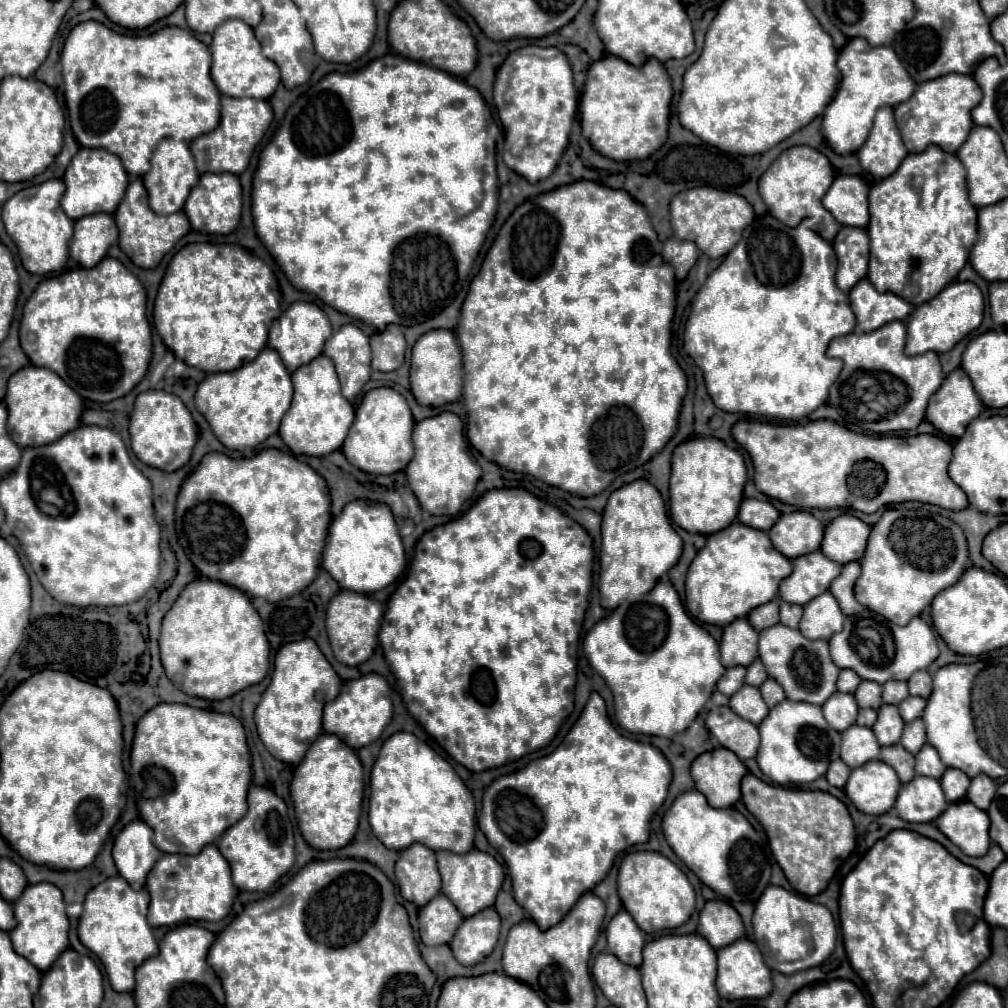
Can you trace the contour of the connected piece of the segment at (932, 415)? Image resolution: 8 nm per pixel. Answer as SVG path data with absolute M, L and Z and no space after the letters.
M957 367L931 395L925 417L947 437L959 437L967 429L967 423L981 413L981 409L983 403L973 385L969 387L967 373Z

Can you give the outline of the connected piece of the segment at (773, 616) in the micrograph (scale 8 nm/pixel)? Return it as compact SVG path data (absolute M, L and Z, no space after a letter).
M769 601L769 603L755 607L749 613L749 623L757 631L763 631L763 627L771 627L771 625L779 623L779 601Z

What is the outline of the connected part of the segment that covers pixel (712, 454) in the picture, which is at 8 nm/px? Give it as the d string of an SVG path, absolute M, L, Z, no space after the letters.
M691 437L679 443L671 457L671 487L669 511L671 519L689 533L711 535L737 519L737 509L743 499L747 469L739 451L729 449L715 437Z

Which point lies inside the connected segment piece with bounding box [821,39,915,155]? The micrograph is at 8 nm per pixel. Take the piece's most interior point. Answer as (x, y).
(872, 76)

